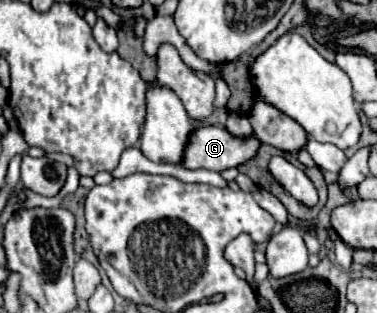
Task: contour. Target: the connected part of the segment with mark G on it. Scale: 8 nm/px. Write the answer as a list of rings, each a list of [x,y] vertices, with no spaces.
[[[197,127],[185,151],[183,167],[223,171],[253,159],[261,147],[255,135],[237,137],[225,127]]]

